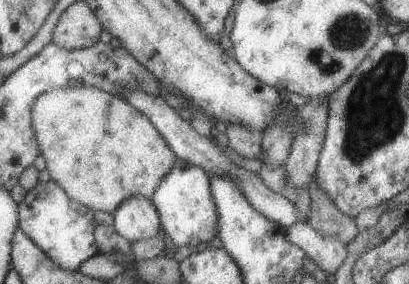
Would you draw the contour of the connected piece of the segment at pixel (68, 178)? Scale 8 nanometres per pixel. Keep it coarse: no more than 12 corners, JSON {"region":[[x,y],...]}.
{"region":[[124,97],[32,104],[51,179],[94,212],[152,200],[178,160]]}

